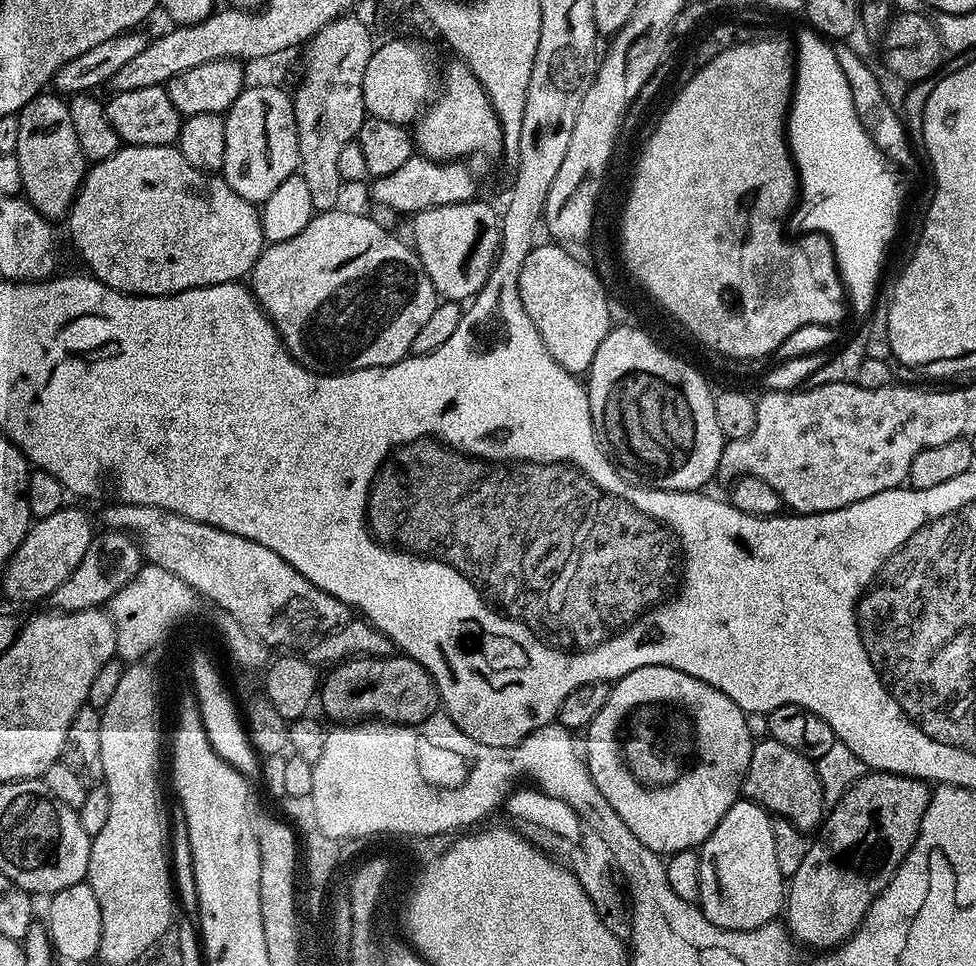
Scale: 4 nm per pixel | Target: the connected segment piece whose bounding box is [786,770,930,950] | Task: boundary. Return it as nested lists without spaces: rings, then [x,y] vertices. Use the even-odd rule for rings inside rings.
[[[875,770],[861,776],[845,790],[844,796],[831,805],[825,815],[815,837],[817,840],[809,843],[806,858],[802,858],[804,869],[793,874],[787,885],[786,927],[793,940],[816,948],[812,950],[835,950],[860,929],[864,915],[878,899],[881,890],[894,878],[898,866],[914,846],[929,795],[929,785],[923,780]]]

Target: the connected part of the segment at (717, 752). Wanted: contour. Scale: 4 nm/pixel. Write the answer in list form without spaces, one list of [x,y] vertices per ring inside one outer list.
[[[666,666],[639,668],[615,681],[611,685],[602,710],[598,710],[598,718],[594,718],[594,722],[588,725],[586,735],[588,735],[588,741],[583,741],[582,751],[588,761],[590,778],[594,780],[594,786],[598,786],[598,790],[606,798],[606,802],[610,802],[610,806],[614,806],[618,818],[622,818],[622,822],[626,822],[626,826],[630,826],[634,838],[638,838],[638,842],[650,846],[650,850],[660,853],[665,858],[682,850],[699,849],[700,845],[706,842],[706,838],[710,838],[714,826],[718,826],[718,822],[722,822],[726,810],[730,810],[730,806],[734,806],[736,801],[741,799],[744,775],[750,766],[750,754],[754,743],[754,739],[747,729],[745,712],[726,694],[722,694],[722,690],[718,690],[682,670],[674,670]]]

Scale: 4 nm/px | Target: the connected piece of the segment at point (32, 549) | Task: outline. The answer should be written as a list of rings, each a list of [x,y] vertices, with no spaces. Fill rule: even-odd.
[[[65,506],[50,514],[50,518],[36,520],[2,570],[5,594],[12,600],[51,597],[52,592],[58,590],[74,570],[78,570],[78,562],[82,562],[86,550],[90,550],[93,535],[92,520],[80,508]]]

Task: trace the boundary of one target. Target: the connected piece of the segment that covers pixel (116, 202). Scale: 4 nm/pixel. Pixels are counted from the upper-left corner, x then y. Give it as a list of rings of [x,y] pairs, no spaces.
[[[166,144],[121,146],[116,149],[114,155],[95,161],[84,173],[84,181],[80,184],[80,191],[76,193],[76,201],[68,209],[66,223],[68,223],[68,232],[72,235],[72,244],[80,251],[80,256],[84,259],[85,266],[88,267],[85,269],[106,286],[117,288],[119,292],[127,292],[129,296],[169,296],[191,288],[205,288],[211,284],[231,284],[243,281],[251,273],[257,258],[266,247],[257,205],[239,196],[219,175],[200,172],[194,166],[190,166],[190,162],[182,158],[179,147]]]

